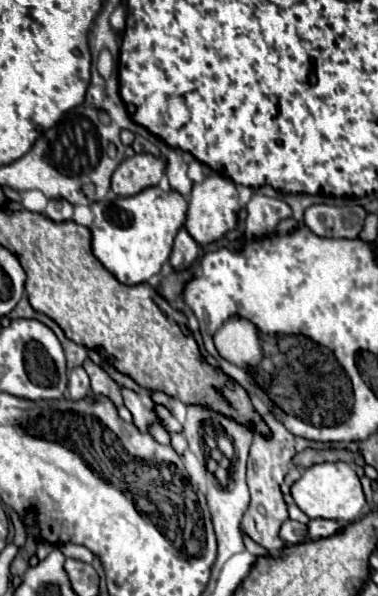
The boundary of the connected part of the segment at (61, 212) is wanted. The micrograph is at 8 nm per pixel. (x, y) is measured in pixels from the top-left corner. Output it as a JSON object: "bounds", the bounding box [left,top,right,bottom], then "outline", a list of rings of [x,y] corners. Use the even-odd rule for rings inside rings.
{"bounds":[45,199,73,221],"outline":[[[51,199],[45,207],[45,215],[53,221],[69,221],[73,217],[73,205],[65,199]]]}

